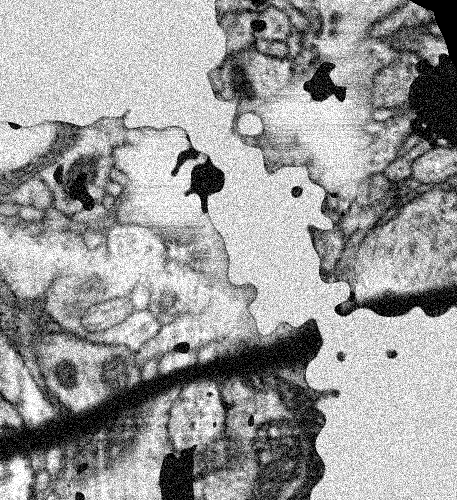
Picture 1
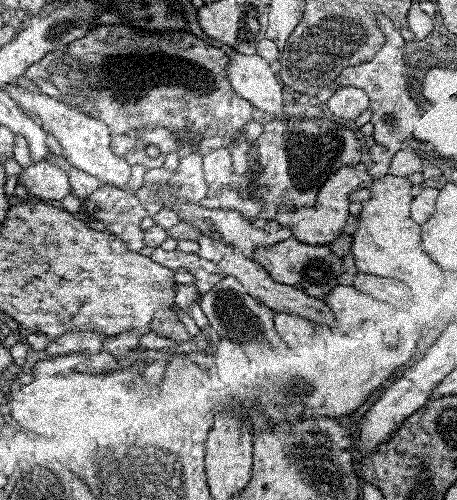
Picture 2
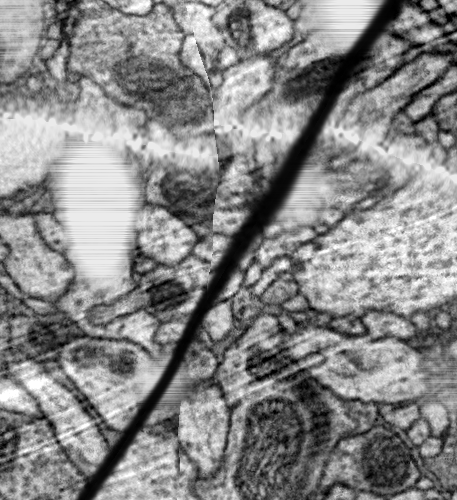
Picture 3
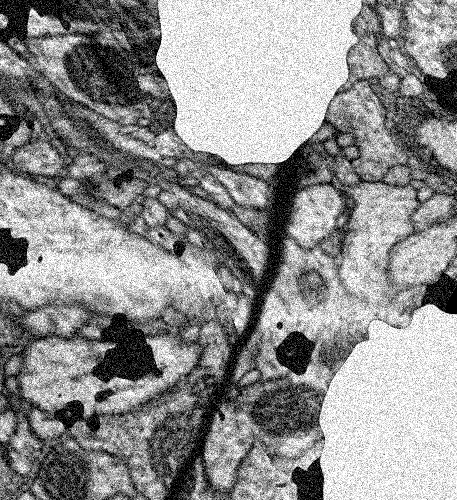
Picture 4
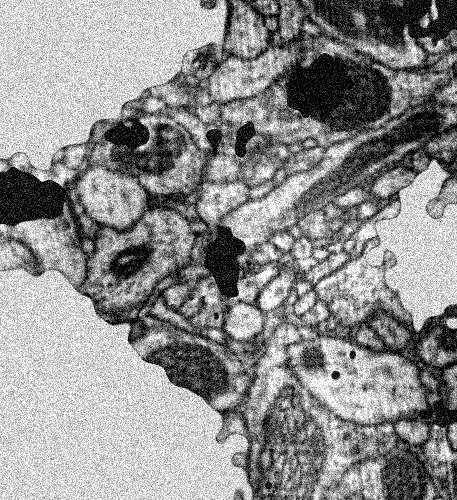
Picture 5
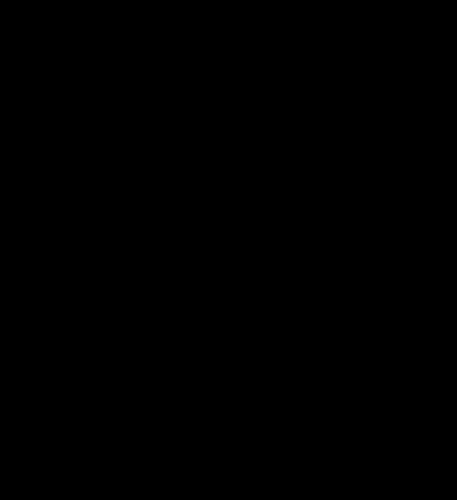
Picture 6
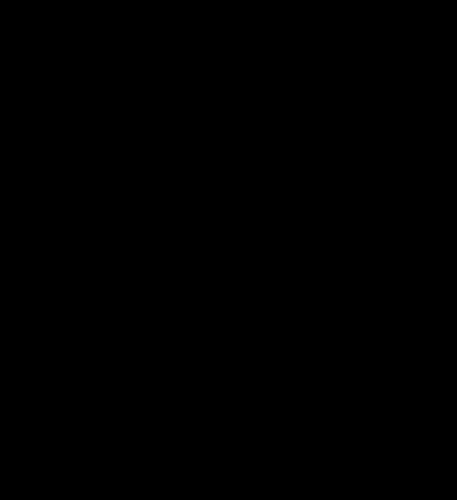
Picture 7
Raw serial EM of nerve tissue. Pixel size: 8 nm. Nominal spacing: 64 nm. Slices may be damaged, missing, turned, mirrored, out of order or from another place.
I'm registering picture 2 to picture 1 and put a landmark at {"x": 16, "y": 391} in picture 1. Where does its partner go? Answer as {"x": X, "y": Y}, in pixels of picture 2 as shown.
{"x": 450, "y": 357}

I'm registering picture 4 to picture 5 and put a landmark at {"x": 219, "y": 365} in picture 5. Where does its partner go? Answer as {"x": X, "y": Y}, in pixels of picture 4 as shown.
{"x": 252, "y": 404}

